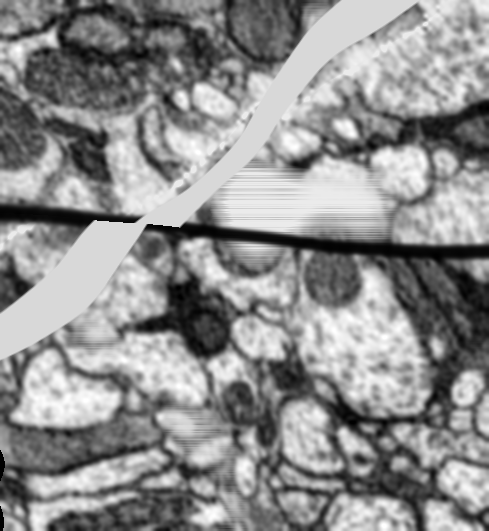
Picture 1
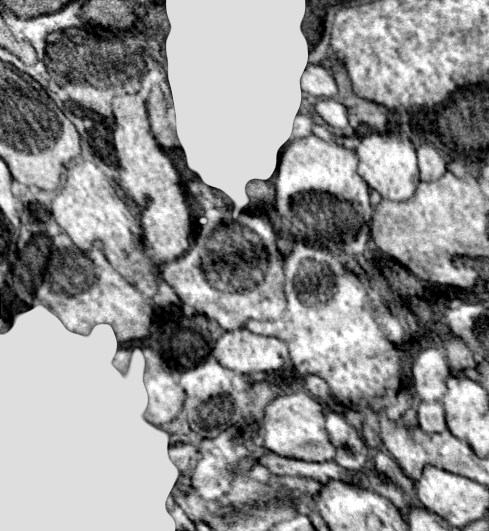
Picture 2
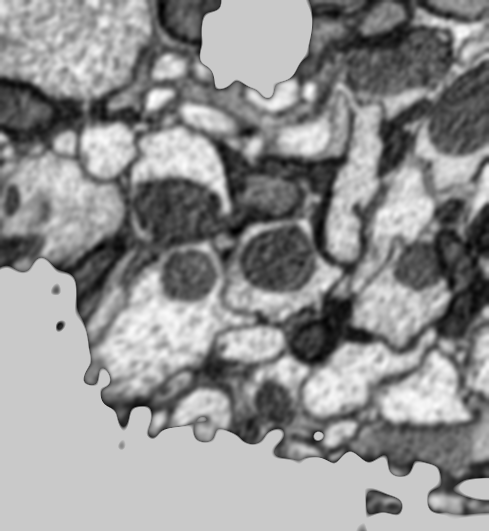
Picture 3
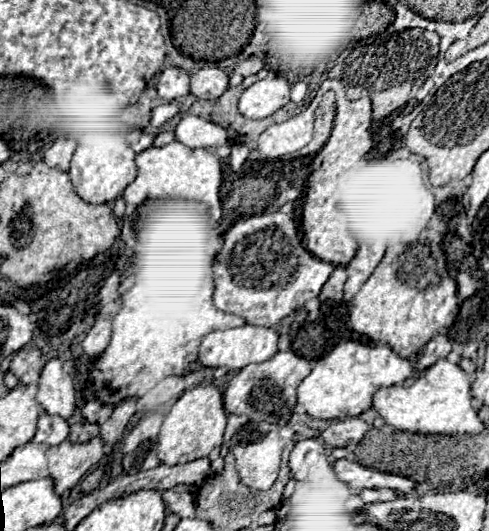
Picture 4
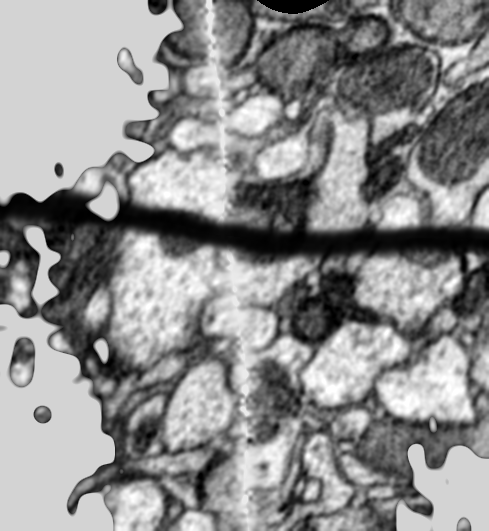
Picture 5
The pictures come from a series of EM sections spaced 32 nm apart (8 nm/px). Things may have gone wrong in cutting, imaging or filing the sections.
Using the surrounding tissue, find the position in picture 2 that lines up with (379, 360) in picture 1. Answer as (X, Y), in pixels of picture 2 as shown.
(354, 349)

